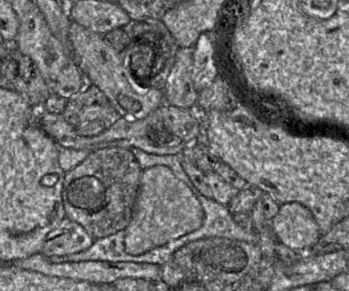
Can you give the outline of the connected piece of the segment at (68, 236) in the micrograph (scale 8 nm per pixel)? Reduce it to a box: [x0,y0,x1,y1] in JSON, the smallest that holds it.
[41,218,94,257]

